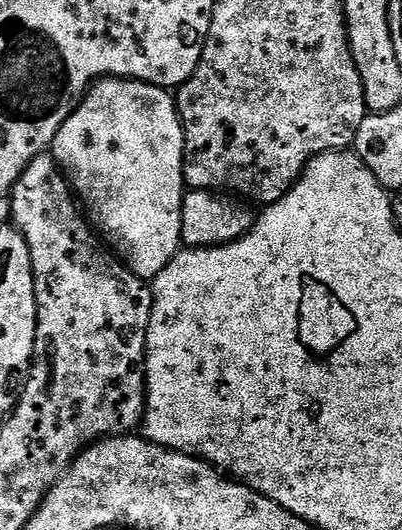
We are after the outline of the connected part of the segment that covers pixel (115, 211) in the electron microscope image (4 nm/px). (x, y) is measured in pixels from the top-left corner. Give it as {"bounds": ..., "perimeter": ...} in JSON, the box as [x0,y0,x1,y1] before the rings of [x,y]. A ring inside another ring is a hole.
{"bounds":[49,78,185,281],"perimeter":[[[122,78],[96,80],[87,89],[82,99],[80,99],[70,118],[57,130],[55,141],[52,142],[49,152],[59,164],[63,175],[67,177],[74,195],[82,201],[85,208],[85,203],[87,203],[88,209],[86,208],[86,211],[89,213],[89,216],[89,211],[91,211],[92,217],[90,216],[90,219],[94,221],[97,228],[97,223],[99,223],[100,229],[98,228],[98,231],[104,237],[107,235],[109,239],[116,240],[119,243],[119,248],[123,251],[121,259],[126,264],[127,269],[135,276],[140,276],[142,280],[154,281],[155,276],[161,274],[161,270],[165,270],[165,266],[169,266],[172,258],[181,251],[181,241],[183,238],[183,197],[185,195],[185,185],[183,182],[183,122],[179,119],[176,97],[168,89],[158,88],[140,80],[125,80]]]}

